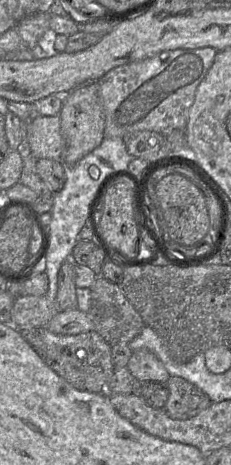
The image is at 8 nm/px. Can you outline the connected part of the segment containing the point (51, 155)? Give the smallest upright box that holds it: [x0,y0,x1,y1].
[27,115,63,160]

